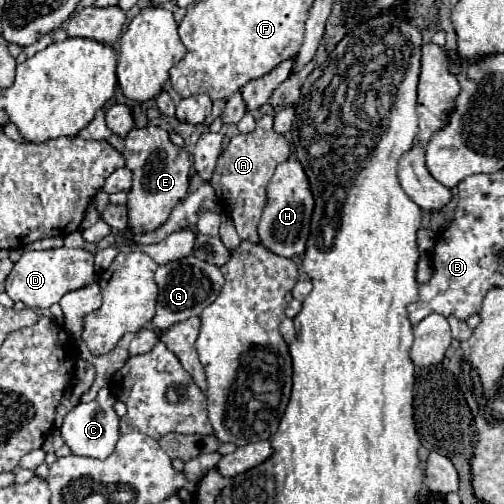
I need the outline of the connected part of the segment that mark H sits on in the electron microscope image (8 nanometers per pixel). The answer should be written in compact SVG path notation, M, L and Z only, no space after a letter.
M286 160L278 164L268 184L268 202L258 224L260 242L272 252L286 258L302 254L306 250L306 242L310 234L312 212L314 212L314 196L312 196L310 182L302 164L298 160Z

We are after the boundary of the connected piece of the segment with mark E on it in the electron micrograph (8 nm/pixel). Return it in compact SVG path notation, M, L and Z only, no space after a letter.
M160 126L134 128L134 130L130 130L128 134L130 134L130 154L128 154L128 150L124 150L124 154L126 154L126 166L132 170L132 188L130 188L130 196L128 196L128 218L130 218L130 228L132 228L132 232L148 232L148 230L156 230L156 226L160 226L160 224L170 216L172 208L186 196L186 192L188 192L188 176L190 176L190 160L188 160L186 150L180 148L180 146L176 146L176 144L172 144L168 130L164 130L164 128L160 130Z

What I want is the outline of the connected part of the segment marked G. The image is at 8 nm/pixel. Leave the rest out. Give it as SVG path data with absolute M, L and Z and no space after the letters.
M186 256L182 260L158 266L154 282L158 286L158 300L156 300L156 314L152 318L152 326L156 330L166 330L176 322L198 316L200 310L204 310L204 306L210 306L216 300L220 286L224 284L224 276L220 274L218 266L202 262L196 256Z

